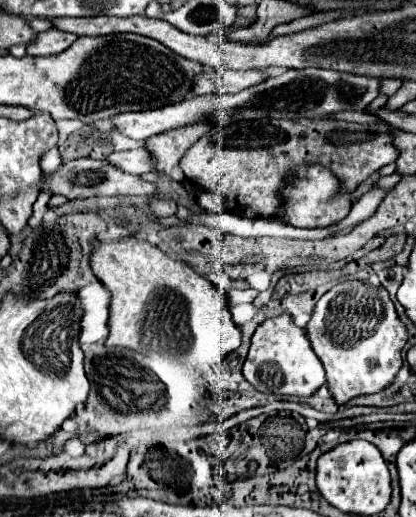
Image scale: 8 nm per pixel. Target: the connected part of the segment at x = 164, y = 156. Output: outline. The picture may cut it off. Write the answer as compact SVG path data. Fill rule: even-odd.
M199 123L199 127L181 127L179 131L167 131L167 135L155 135L155 139L147 139L147 149L157 159L157 171L167 173L177 181L185 179L183 171L179 169L179 161L187 149L209 129L209 123Z

